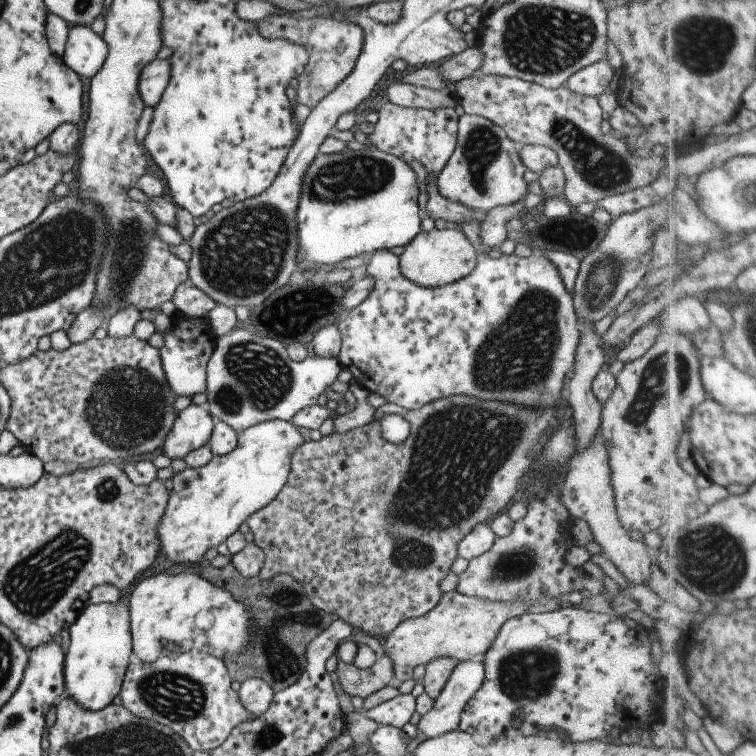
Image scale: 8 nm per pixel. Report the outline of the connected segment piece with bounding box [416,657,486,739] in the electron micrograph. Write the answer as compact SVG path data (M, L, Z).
M482 657L458 664L435 700L432 710L420 718L417 729L428 739L458 729L460 714L466 702L484 682L484 670Z

